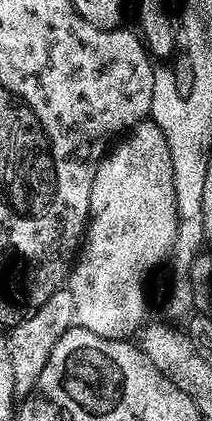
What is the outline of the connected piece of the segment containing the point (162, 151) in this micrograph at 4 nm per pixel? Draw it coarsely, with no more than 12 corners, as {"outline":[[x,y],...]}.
{"outline":[[152,119],[106,152],[67,278],[80,328],[146,320],[177,241],[171,147]]}

